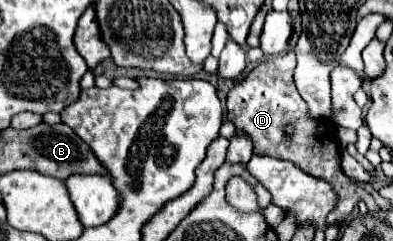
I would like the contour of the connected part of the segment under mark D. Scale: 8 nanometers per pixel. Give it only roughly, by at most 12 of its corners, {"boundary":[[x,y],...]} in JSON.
{"boundary":[[292,50],[228,92],[254,154],[328,180],[342,224],[372,196],[342,174],[336,128],[314,120]]}

